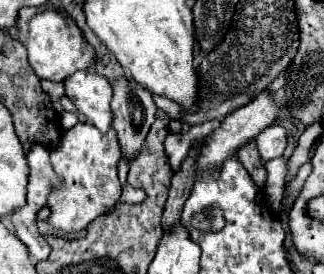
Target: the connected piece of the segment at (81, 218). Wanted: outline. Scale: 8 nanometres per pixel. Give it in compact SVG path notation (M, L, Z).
M76 124L60 140L58 148L50 150L50 162L54 172L62 178L62 184L52 190L52 196L46 204L50 208L48 224L64 232L80 232L94 218L108 212L118 200L122 184L118 180L118 160L120 144L114 128L106 134L98 132L92 124Z

